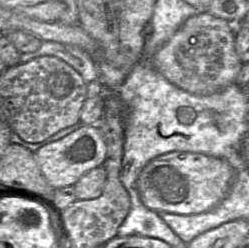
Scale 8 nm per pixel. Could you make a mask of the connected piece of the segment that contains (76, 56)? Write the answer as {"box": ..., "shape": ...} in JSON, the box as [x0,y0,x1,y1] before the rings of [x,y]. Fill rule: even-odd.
{"box":[20,41,100,84],"shape":[[[43,41],[40,48],[35,52],[21,53],[20,62],[29,62],[34,58],[44,55],[55,56],[65,61],[71,65],[88,84],[100,78],[98,66],[90,54],[82,48],[71,44]]]}

